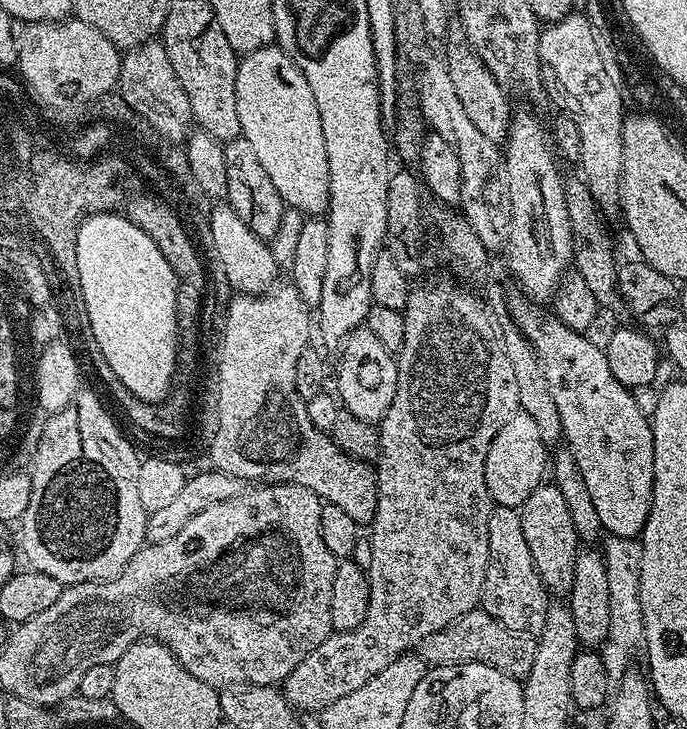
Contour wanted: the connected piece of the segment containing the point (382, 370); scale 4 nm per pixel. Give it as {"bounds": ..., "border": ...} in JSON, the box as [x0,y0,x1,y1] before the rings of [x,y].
{"bounds":[334,326,398,425],"border":[[[361,326],[348,337],[343,345],[344,353],[340,356],[336,368],[334,364],[334,380],[339,403],[342,408],[371,425],[379,425],[380,420],[390,410],[394,402],[394,394],[398,390],[398,360],[393,353],[378,342],[378,338],[367,328]]]}

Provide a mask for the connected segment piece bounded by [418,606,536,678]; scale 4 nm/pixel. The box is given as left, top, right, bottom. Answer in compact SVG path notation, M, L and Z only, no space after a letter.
M477 606L462 614L462 618L458 618L450 626L438 630L438 634L430 634L430 638L420 644L418 655L426 665L437 668L455 664L481 664L502 670L502 674L507 676L523 678L530 674L530 666L534 666L535 650L533 637L506 630L502 622L490 618L490 614Z

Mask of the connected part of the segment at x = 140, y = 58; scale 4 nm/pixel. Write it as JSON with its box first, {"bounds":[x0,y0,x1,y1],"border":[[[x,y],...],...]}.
{"bounds":[118,39,193,141],"border":[[[163,39],[147,40],[123,53],[118,91],[126,106],[132,107],[166,141],[183,141],[193,127],[190,98],[186,98],[186,90],[182,90],[182,82],[178,82],[178,74],[170,66]]]}

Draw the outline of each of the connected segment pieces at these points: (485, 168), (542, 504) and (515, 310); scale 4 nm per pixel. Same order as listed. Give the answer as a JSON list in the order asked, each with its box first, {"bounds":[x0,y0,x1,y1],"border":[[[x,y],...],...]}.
[{"bounds":[416,63,502,250],"border":[[[447,63],[428,64],[420,72],[420,85],[416,92],[420,95],[418,110],[422,119],[435,135],[442,137],[445,142],[454,146],[454,154],[458,154],[458,166],[462,166],[462,194],[460,204],[464,208],[463,219],[477,238],[484,243],[485,249],[493,250],[500,244],[500,232],[496,229],[496,212],[488,205],[488,183],[492,175],[499,173],[502,168],[502,152],[490,138],[486,138],[474,127],[466,115],[462,101],[450,83]]]},{"bounds":[518,482,582,593],"border":[[[551,482],[540,483],[518,511],[522,518],[522,534],[530,549],[530,558],[534,558],[534,570],[538,570],[538,578],[549,593],[569,593],[574,582],[575,558],[582,548],[582,542],[576,536],[574,521],[570,519],[570,510],[558,486]]]},{"bounds":[511,303,654,537],"border":[[[513,303],[511,305],[512,318],[519,324],[520,331],[528,337],[528,341],[530,341],[532,348],[536,351],[536,357],[540,359],[540,365],[546,378],[546,386],[550,386],[550,394],[554,394],[554,406],[558,406],[558,414],[562,418],[563,439],[566,441],[568,449],[574,454],[574,462],[578,462],[578,467],[582,469],[582,478],[586,481],[586,487],[590,490],[590,498],[594,501],[595,509],[598,510],[601,529],[605,533],[614,536],[639,537],[643,533],[644,523],[652,505],[652,483],[654,482],[654,442],[652,441],[652,426],[649,417],[644,416],[642,411],[638,410],[631,391],[624,388],[622,382],[618,382],[618,378],[614,378],[614,374],[610,374],[610,362],[605,349],[601,345],[599,348],[594,341],[587,340],[589,337],[583,332],[570,330],[570,326],[566,326],[561,320],[556,319],[555,315],[548,314],[548,316],[541,319],[534,309],[527,308],[527,306],[532,306],[529,306],[527,303],[524,304],[515,305]]]}]

